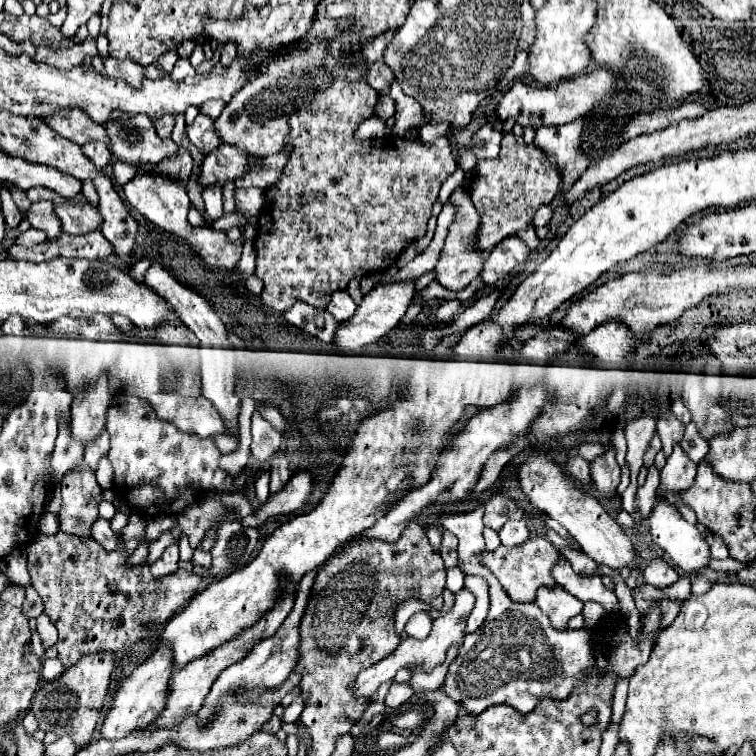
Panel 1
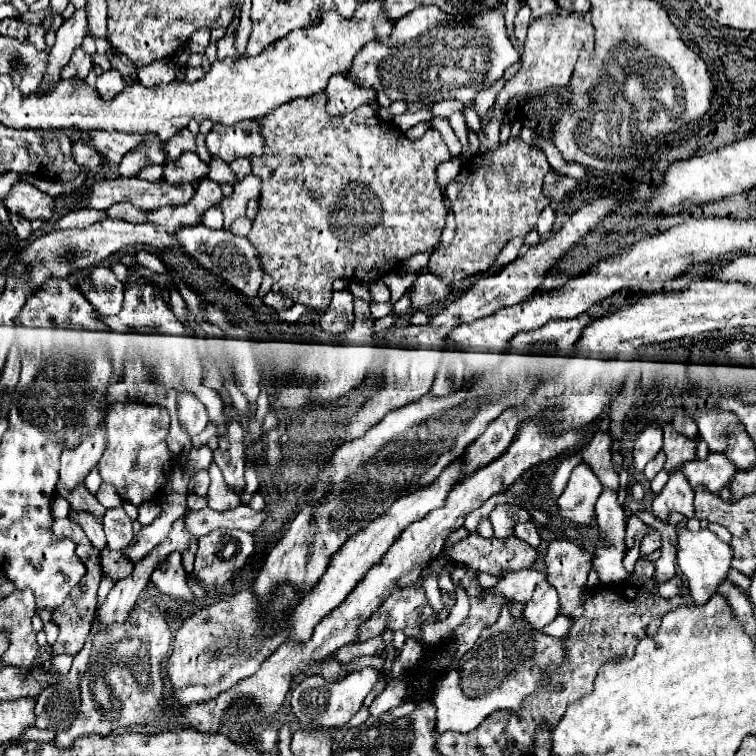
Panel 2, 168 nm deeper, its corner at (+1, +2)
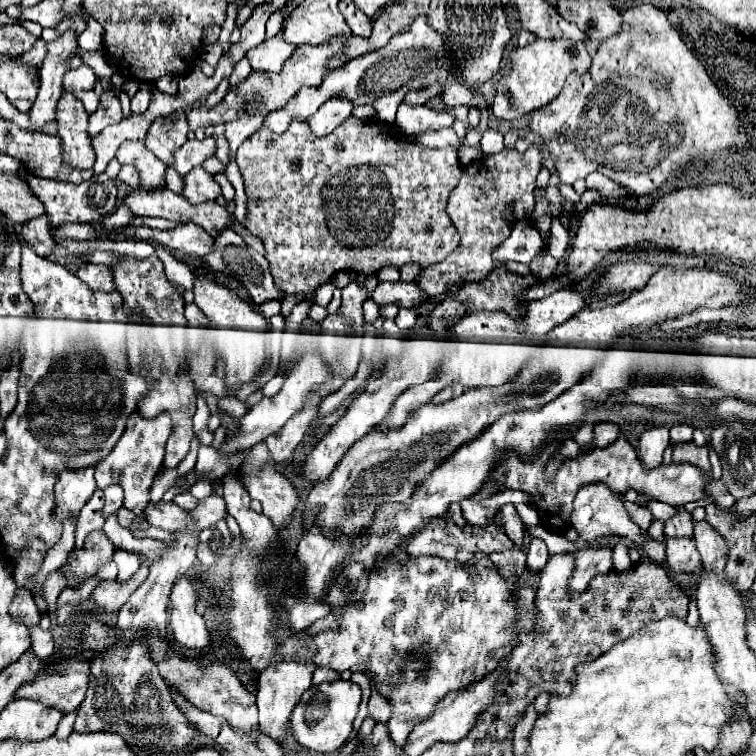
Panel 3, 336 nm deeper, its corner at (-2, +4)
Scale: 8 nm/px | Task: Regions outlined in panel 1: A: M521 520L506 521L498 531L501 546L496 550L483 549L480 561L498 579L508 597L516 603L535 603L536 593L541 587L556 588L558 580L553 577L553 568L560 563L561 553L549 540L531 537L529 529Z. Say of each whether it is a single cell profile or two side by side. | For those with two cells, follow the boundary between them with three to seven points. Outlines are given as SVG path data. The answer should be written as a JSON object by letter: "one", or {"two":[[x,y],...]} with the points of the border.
{"A":{"two":[[530,536],[520,544],[511,547],[501,545]]}}

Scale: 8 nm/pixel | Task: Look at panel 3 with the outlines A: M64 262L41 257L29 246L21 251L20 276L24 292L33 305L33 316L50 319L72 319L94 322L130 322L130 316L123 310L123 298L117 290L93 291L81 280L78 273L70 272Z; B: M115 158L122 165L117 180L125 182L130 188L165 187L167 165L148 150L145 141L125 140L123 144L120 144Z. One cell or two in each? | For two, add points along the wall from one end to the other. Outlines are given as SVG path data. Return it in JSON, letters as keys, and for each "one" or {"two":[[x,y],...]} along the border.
{"A":"one","B":{"two":[[122,165],[124,163],[131,164],[139,172],[140,186]]}}

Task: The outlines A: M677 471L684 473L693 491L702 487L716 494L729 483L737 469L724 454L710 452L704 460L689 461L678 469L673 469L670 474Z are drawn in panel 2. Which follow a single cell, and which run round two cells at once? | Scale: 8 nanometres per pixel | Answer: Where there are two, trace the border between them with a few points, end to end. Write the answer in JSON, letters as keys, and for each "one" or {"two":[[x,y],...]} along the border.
{"A":"one"}

